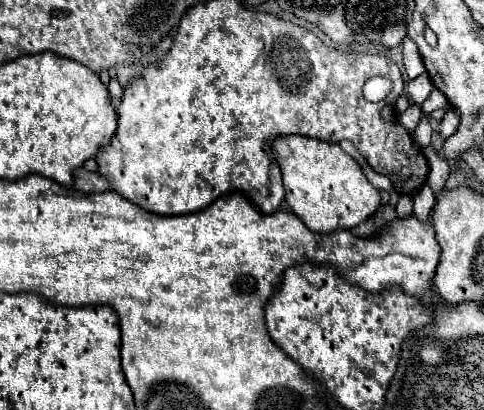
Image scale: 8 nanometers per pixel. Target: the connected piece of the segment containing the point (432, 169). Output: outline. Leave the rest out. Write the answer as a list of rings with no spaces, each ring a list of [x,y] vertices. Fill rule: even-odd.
[[[425,147],[423,153],[425,153],[427,161],[429,161],[427,185],[429,185],[431,189],[443,189],[443,185],[445,185],[445,181],[447,181],[447,177],[449,177],[449,165],[447,165],[447,161],[439,159],[439,157],[435,155],[435,149],[431,149],[431,147]]]

